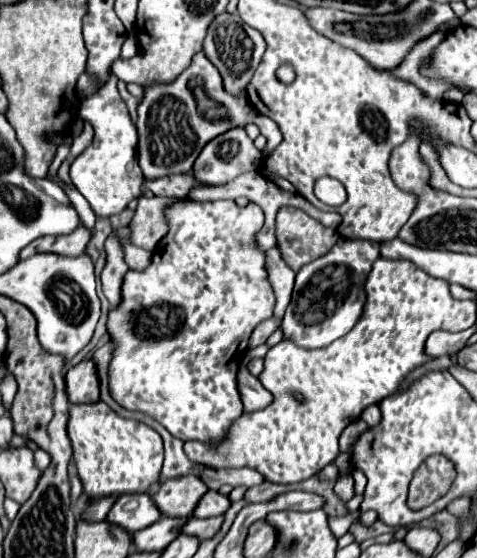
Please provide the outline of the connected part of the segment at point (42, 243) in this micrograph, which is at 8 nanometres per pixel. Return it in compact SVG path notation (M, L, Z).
M81 225L75 233L67 237L41 237L27 245L23 253L19 253L19 261L35 255L35 253L55 253L63 257L79 257L85 253L85 247L89 243L89 231Z

